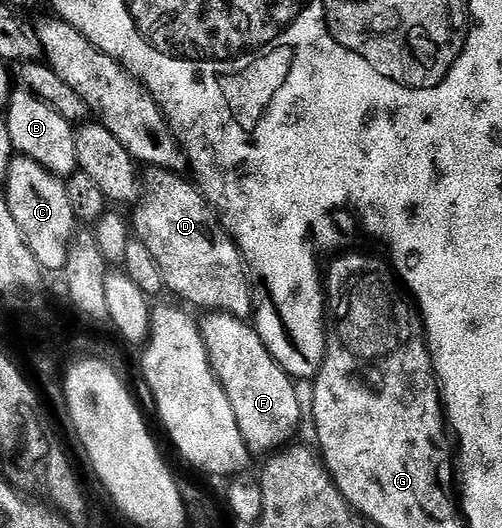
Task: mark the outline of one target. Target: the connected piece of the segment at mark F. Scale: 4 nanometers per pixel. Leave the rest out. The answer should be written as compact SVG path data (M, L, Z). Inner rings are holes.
M208 312L207 318L202 318L201 332L203 342L207 348L207 354L211 360L217 379L223 390L229 395L229 403L233 407L233 415L237 415L237 427L243 436L243 444L248 450L255 453L270 454L278 451L288 444L291 432L301 425L297 398L294 394L295 381L290 373L281 368L273 359L273 355L265 347L263 340L259 338L259 332L255 330L244 318L234 317L228 313Z

